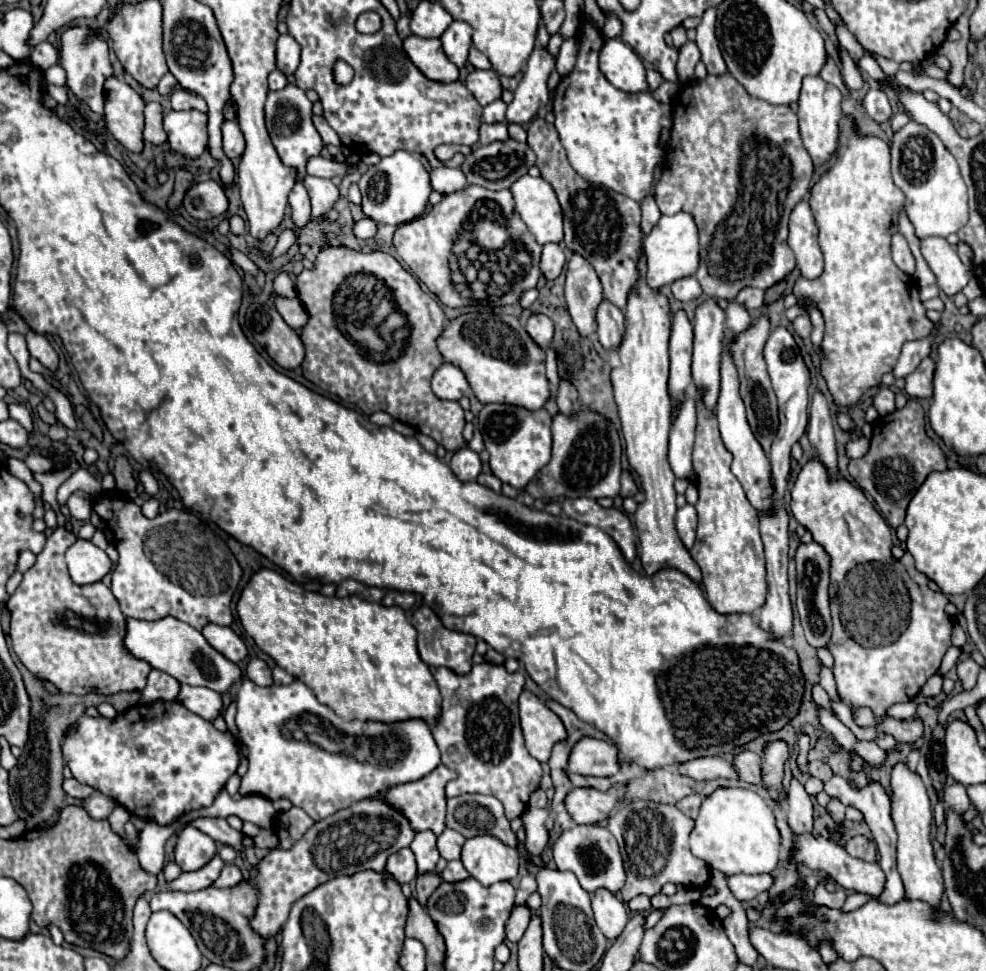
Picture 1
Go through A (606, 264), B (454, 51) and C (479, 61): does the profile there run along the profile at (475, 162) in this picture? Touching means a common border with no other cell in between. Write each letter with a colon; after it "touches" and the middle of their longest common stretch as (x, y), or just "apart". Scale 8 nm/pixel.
A: touches (532, 151)
B: apart
C: apart

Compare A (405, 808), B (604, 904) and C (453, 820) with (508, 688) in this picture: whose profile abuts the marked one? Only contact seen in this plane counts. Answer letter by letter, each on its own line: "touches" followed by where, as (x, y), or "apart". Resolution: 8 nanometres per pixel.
A: touches (449, 779)
B: apart
C: touches (484, 794)

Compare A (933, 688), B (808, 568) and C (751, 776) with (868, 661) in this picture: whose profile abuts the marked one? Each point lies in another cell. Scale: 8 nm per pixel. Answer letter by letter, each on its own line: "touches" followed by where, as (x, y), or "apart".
A: touches (926, 681)
B: touches (828, 588)
C: apart

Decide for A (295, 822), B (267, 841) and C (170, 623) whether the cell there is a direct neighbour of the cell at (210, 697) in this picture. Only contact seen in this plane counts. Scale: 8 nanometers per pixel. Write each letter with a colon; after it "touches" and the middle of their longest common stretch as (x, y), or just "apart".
A: apart
B: apart
C: touches (202, 686)

